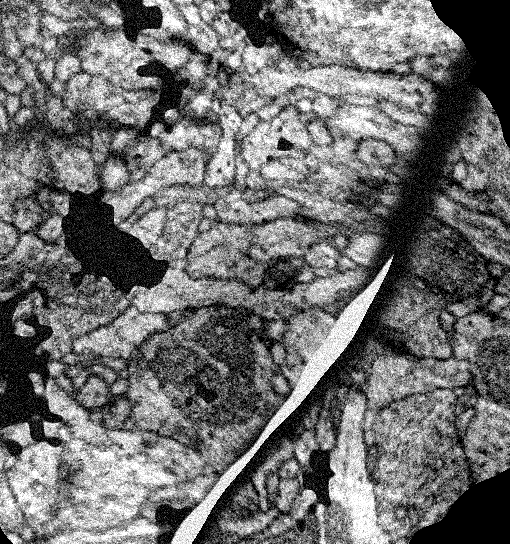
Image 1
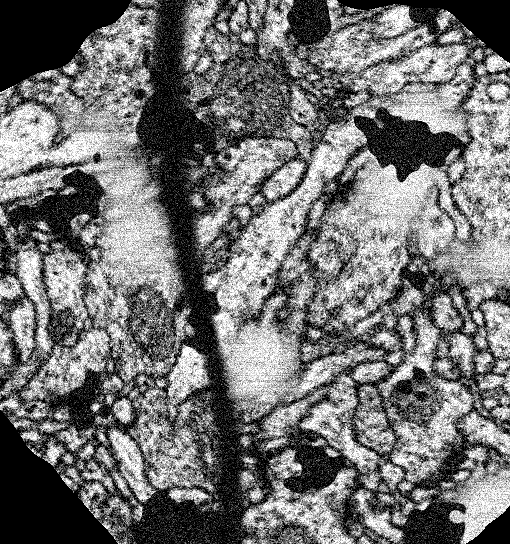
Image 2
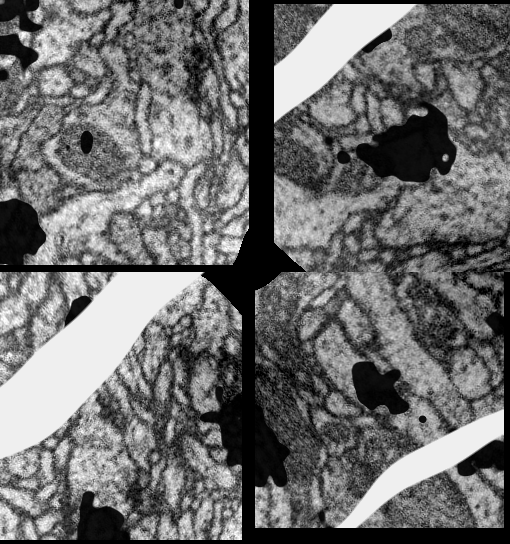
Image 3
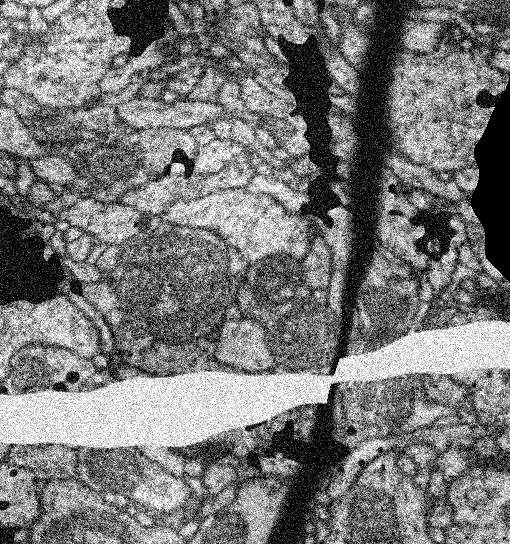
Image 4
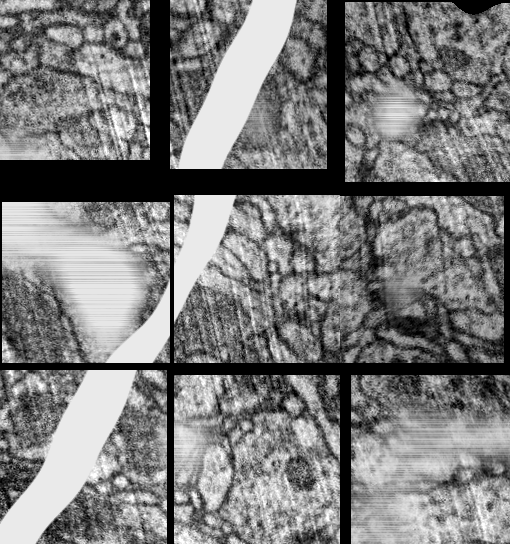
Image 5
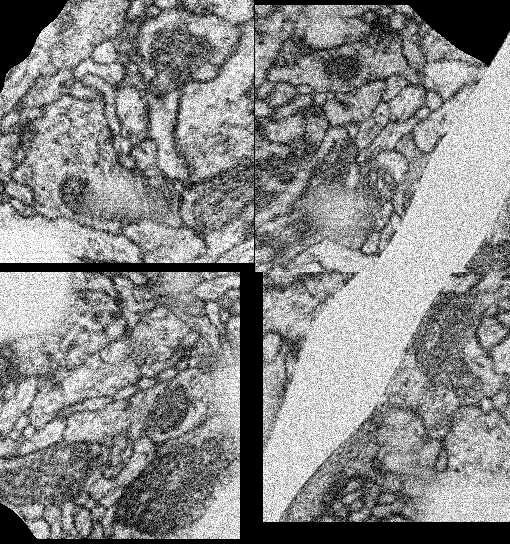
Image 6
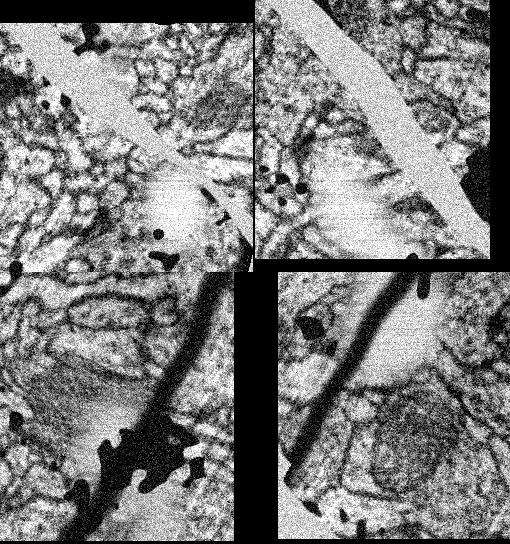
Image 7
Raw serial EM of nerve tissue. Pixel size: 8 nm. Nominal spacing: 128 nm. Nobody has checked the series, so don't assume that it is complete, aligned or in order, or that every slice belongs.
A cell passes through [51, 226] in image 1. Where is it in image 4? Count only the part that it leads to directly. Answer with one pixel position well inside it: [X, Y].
[154, 90]

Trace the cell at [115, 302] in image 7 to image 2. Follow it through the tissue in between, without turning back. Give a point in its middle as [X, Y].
[290, 174]

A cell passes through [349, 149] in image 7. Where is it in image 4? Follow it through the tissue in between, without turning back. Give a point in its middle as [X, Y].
[34, 372]

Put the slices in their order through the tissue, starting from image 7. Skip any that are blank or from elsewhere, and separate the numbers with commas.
7, 2, 1, 4, 3, 5, 6

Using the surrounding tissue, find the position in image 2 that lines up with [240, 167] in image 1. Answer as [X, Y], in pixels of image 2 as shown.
[319, 328]

